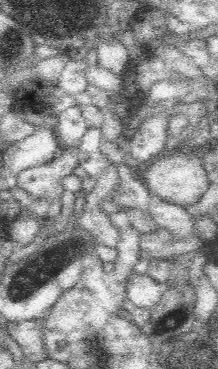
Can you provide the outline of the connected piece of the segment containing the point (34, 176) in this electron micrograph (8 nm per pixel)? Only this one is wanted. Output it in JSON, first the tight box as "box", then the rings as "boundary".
{"box":[16,147,80,205],"boundary":[[[80,147],[62,149],[60,159],[52,159],[40,167],[30,167],[22,171],[18,175],[16,187],[22,187],[30,195],[34,195],[34,199],[38,199],[38,205],[60,201],[64,195],[64,187],[62,187],[64,177],[72,175],[72,171],[80,167],[78,155],[80,155]]]}

